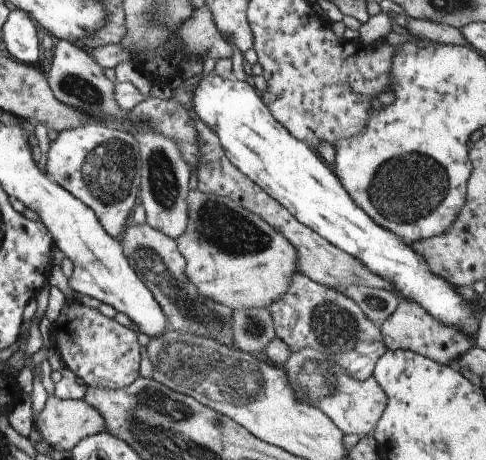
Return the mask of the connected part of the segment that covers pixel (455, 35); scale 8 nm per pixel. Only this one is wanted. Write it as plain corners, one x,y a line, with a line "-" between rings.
408,17
406,26
400,30
418,36
418,38
426,38
438,44
469,46
468,42
464,40
459,28
451,27
444,23

